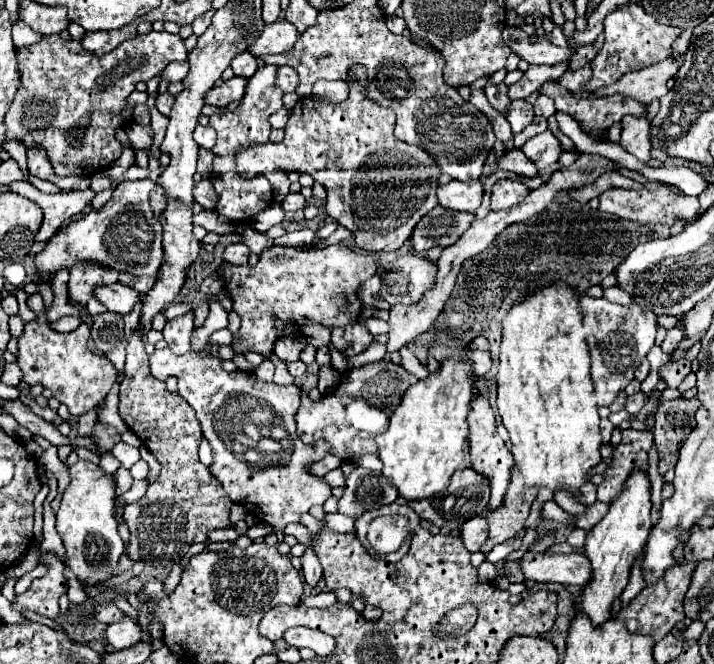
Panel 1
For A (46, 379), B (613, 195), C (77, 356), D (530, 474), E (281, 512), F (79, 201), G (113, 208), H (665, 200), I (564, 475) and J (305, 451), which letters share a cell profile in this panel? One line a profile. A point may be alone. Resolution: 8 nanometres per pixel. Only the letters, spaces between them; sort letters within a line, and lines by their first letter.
A C
B H
D I
E J
F
G

